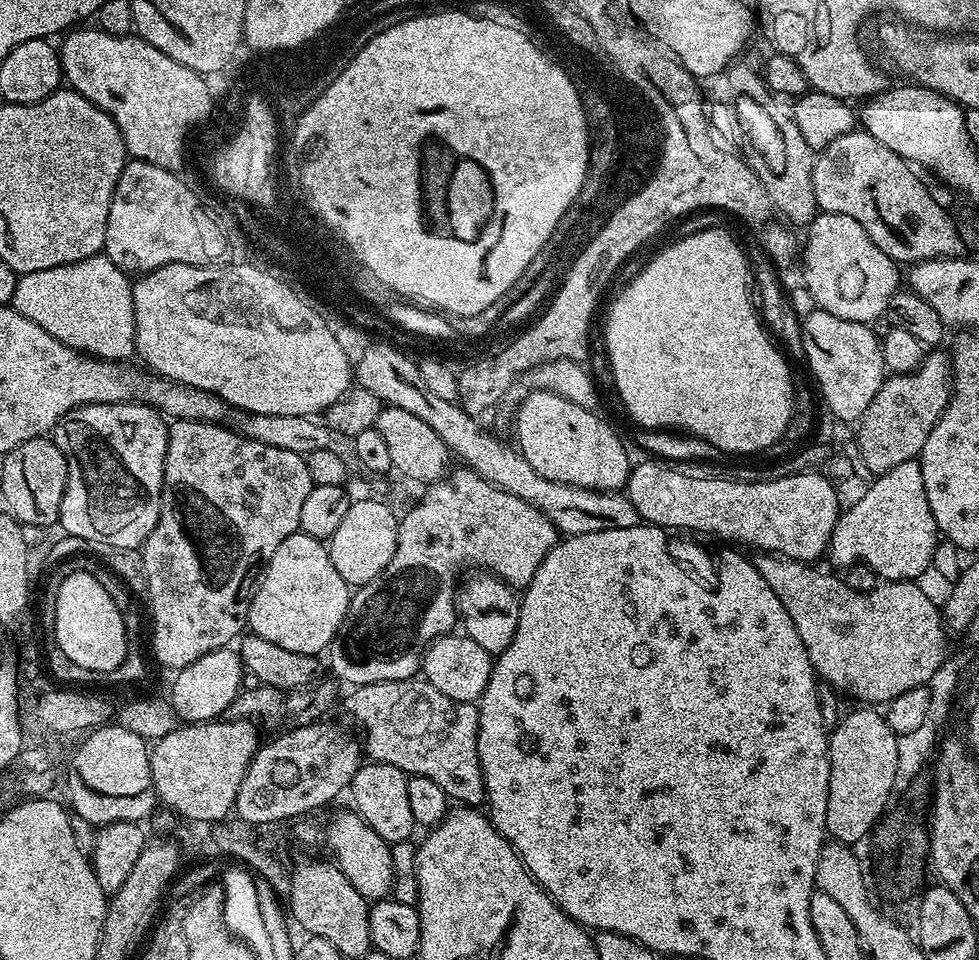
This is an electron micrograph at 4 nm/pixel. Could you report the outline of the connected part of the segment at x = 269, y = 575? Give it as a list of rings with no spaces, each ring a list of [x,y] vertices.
[[[298,531],[287,536],[265,564],[248,604],[247,627],[282,650],[316,656],[331,645],[348,613],[349,599],[350,586],[334,570],[327,543]]]

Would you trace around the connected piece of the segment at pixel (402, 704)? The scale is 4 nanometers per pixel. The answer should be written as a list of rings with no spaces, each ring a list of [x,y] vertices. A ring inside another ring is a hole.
[[[423,678],[411,680],[387,680],[377,684],[362,684],[351,689],[344,700],[344,708],[356,719],[364,731],[362,752],[369,761],[398,766],[408,776],[425,776],[430,782],[438,782],[453,801],[464,806],[480,806],[485,803],[484,775],[478,762],[478,714],[475,703],[457,702],[446,698],[442,690],[434,690]]]

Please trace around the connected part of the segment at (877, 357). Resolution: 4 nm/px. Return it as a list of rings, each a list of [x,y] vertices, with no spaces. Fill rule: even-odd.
[[[821,310],[809,311],[803,317],[802,335],[804,338],[803,359],[808,359],[808,368],[812,371],[813,378],[816,379],[815,387],[818,392],[818,387],[820,387],[820,392],[824,395],[829,410],[840,420],[859,421],[866,406],[870,406],[870,402],[874,402],[874,394],[878,394],[878,390],[886,379],[886,369],[880,349],[881,337],[872,333],[872,329],[867,323],[847,321]]]

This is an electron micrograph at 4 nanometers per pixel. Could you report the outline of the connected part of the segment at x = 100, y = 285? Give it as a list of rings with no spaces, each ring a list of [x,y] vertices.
[[[101,254],[50,270],[23,273],[17,279],[11,307],[66,346],[101,360],[128,362],[136,356],[132,285],[129,273]]]

